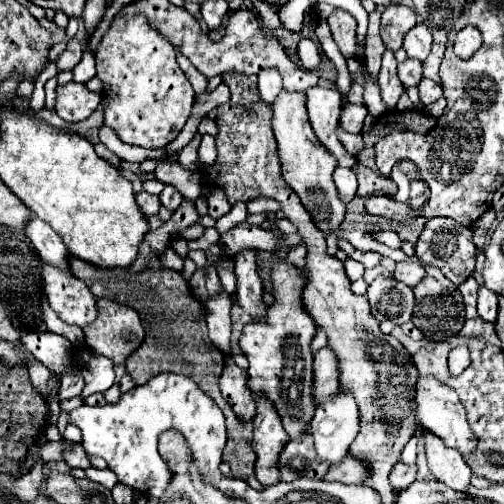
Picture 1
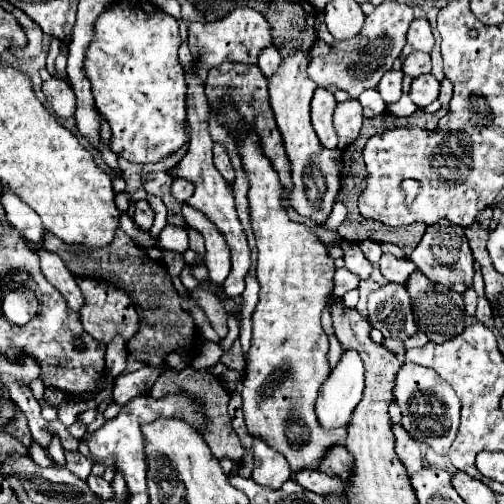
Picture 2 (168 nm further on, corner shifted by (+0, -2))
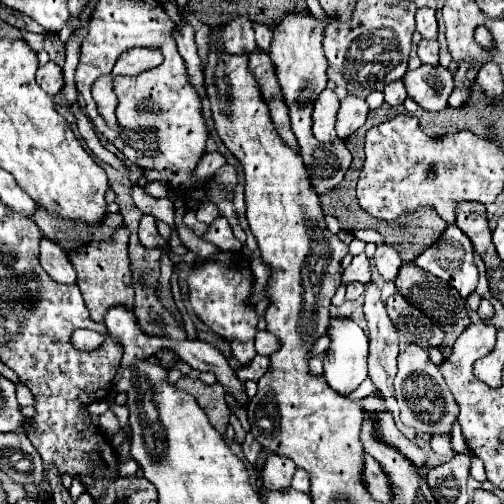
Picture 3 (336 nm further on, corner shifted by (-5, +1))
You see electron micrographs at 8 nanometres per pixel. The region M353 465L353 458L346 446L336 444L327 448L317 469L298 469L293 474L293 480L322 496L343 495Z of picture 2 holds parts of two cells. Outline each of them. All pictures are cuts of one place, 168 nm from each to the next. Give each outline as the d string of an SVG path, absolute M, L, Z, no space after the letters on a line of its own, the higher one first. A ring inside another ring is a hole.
M336 444L327 448L326 453L322 456L322 460L319 460L317 470L330 476L338 475L345 484L350 477L353 465L353 458L351 458L351 454L347 451L346 446Z
M298 469L293 474L293 480L308 488L308 491L313 491L322 496L343 495L345 492L345 484L342 478L338 475L330 476L322 473L317 469Z

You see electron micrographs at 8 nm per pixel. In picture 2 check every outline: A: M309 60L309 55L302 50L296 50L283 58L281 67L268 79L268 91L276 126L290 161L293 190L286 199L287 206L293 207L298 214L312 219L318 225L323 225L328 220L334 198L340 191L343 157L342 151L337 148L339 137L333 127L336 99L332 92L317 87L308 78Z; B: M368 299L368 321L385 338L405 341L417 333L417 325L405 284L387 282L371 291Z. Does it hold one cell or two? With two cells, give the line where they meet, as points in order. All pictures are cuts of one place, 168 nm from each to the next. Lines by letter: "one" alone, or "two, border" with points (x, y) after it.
A: two, border (317, 87), (313, 91), (310, 102), (310, 121), (318, 141), (328, 148), (337, 148)
B: one

